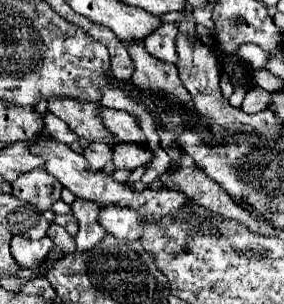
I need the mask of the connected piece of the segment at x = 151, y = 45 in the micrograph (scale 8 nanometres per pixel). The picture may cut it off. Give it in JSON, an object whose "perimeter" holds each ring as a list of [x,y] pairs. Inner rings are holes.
{"perimeter":[[[161,24],[149,38],[145,38],[145,50],[163,62],[177,64],[177,50],[175,50],[175,36],[177,36],[177,26],[175,24]]]}

